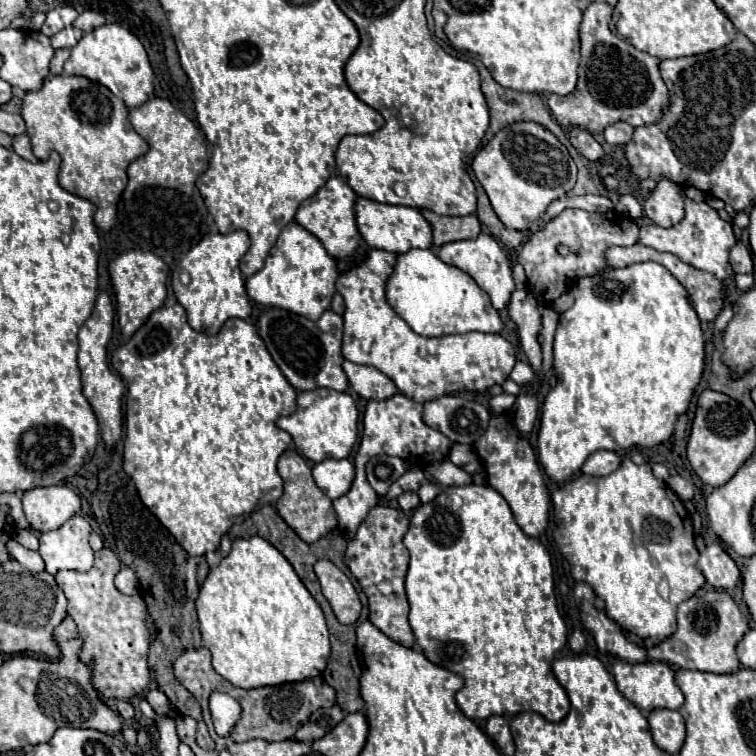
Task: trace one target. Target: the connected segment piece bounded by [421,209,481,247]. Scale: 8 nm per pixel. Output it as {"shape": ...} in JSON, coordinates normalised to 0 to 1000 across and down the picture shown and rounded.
{"shape":[[[560,276],[557,284],[573,300],[573,327],[583,327],[589,321],[610,319],[610,316],[628,316],[636,308],[636,295],[631,284],[591,287],[591,284],[578,284],[573,279],[565,279],[565,276]]]}

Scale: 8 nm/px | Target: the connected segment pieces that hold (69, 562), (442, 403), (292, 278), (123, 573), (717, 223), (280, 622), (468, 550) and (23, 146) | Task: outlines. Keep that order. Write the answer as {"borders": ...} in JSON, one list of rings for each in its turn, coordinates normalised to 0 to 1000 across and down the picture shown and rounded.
{"borders":[[[[97,681],[78,700],[52,708],[52,734],[60,742],[60,755],[73,761],[81,753],[118,755],[123,750],[123,726],[118,724],[120,694]]],[[[602,522],[565,530],[560,541],[562,560],[599,586],[628,586],[642,573],[647,552],[644,538]]],[[[388,292],[366,313],[366,321],[351,343],[351,353],[327,369],[324,382],[329,393],[345,403],[372,406],[377,411],[388,411],[419,425],[425,414],[435,409],[438,393],[443,388],[446,364],[446,345],[430,332],[425,319]]],[[[163,750],[163,753],[155,758],[152,774],[155,774],[155,779],[157,779],[160,784],[165,784],[165,787],[181,787],[181,784],[184,784],[184,769],[181,769],[179,758],[176,758],[173,753],[168,753],[168,750]]],[[[906,263],[906,287],[901,295],[882,300],[882,303],[869,300],[869,298],[848,300],[845,321],[864,327],[869,332],[885,332],[885,335],[896,337],[898,343],[903,343],[906,348],[911,348],[922,356],[933,356],[933,358],[946,361],[956,372],[970,364],[970,356],[964,348],[964,332],[975,321],[970,300],[967,300],[967,295],[956,292],[951,287],[951,282],[943,274],[938,274],[933,266],[919,269],[914,263]]],[[[345,710],[308,716],[303,734],[295,737],[269,769],[258,803],[266,824],[269,856],[274,856],[282,866],[282,885],[311,909],[337,911],[351,906],[409,901],[422,896],[435,877],[435,832],[419,795],[403,779],[385,745]]],[[[620,639],[620,642],[610,642],[610,644],[591,644],[567,668],[552,671],[552,676],[544,684],[541,702],[536,708],[536,724],[544,731],[544,745],[541,745],[536,765],[537,787],[541,800],[544,800],[544,811],[540,813],[544,832],[549,837],[554,856],[562,861],[562,866],[573,877],[578,877],[578,880],[583,880],[599,890],[607,890],[615,898],[612,911],[604,914],[607,938],[626,954],[639,954],[639,951],[647,951],[649,946],[681,948],[684,943],[692,943],[692,940],[708,940],[708,943],[718,946],[724,954],[742,954],[753,943],[755,930],[753,930],[747,911],[734,898],[734,893],[729,888],[729,877],[734,872],[734,864],[742,861],[750,851],[750,832],[747,832],[747,824],[737,808],[729,737],[713,713],[694,708],[692,700],[679,689],[679,679],[673,673],[673,668],[668,665],[668,660],[647,642]]],[[[22,179],[22,181],[17,181],[17,200],[20,200],[22,205],[28,205],[30,210],[41,213],[41,216],[49,213],[46,205],[44,205],[44,200],[41,200],[41,187],[38,187],[36,179]]]]}

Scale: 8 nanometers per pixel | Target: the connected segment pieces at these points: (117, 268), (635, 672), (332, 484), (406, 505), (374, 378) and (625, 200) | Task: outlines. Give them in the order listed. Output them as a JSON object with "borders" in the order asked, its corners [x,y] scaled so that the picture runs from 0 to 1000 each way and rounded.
{"borders":[[[[173,329],[144,348],[144,366],[152,385],[155,422],[163,446],[171,448],[171,443],[176,443],[176,438],[181,438],[181,433],[187,433],[187,427],[192,427],[192,422],[216,403],[221,390],[221,364],[224,351],[202,332]]],[[[816,874],[808,882],[808,890],[813,896],[816,911],[853,943],[858,943],[864,938],[874,938],[874,935],[898,938],[906,927],[898,906],[893,903],[893,885],[888,885],[885,877],[874,877],[874,874],[851,874],[851,877]]],[[[430,607],[414,615],[414,631],[433,657],[446,660],[462,649],[470,634],[470,618],[462,607]]],[[[530,652],[528,657],[525,657],[525,665],[528,665],[528,671],[533,673],[533,676],[546,676],[552,668],[556,667],[556,660],[552,657],[552,652]]],[[[454,478],[454,491],[459,493],[462,509],[483,528],[515,528],[525,520],[522,507],[488,483],[472,483],[467,478]]],[[[821,258],[821,263],[819,263],[819,269],[816,269],[813,276],[816,276],[821,284],[832,287],[832,290],[843,290],[843,287],[848,287],[848,282],[851,282],[848,269],[843,266],[840,258]]]]}

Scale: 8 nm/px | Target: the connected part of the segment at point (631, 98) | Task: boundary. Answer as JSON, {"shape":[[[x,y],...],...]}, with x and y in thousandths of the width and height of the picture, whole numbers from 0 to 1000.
{"shape":[[[795,1],[795,4],[782,4],[771,17],[771,28],[766,36],[769,83],[766,83],[763,115],[753,126],[726,128],[726,144],[734,152],[734,157],[742,163],[742,168],[750,168],[750,163],[755,163],[782,176],[795,176],[806,163],[813,163],[813,160],[829,160],[832,165],[845,168],[853,163],[864,163],[864,157],[869,157],[869,152],[874,152],[874,147],[882,142],[882,115],[872,99],[872,78],[840,65],[829,52],[811,46],[806,38],[808,15],[811,9]]]}

